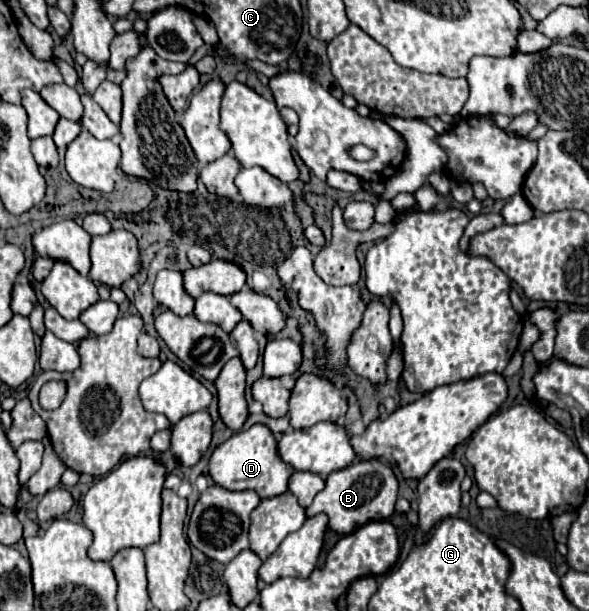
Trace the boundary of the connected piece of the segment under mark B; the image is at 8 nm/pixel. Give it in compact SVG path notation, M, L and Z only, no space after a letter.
M377 459L359 461L345 469L333 471L325 479L325 489L315 497L311 507L307 507L307 517L315 517L325 513L329 517L329 529L339 535L349 535L369 521L385 521L395 511L399 483L391 471L391 467L383 465Z

